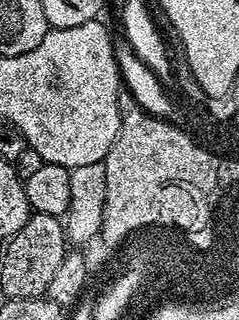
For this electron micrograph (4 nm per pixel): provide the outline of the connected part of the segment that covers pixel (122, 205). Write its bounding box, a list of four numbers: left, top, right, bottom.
[100,89,213,249]

